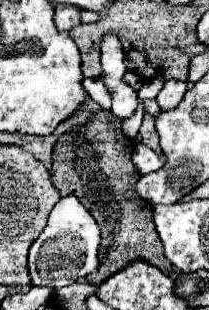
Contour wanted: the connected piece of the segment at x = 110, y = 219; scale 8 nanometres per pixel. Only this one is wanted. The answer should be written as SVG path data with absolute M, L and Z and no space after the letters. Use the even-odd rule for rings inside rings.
M103 108L91 114L91 120L85 126L75 132L65 132L53 148L51 182L57 186L61 196L67 196L69 192L75 194L101 228L99 266L91 276L87 276L87 282L95 286L135 258L151 262L165 274L171 274L173 270L173 264L163 254L163 244L153 224L151 204L143 202L135 194L133 184L139 180L139 174L131 162L131 154L133 140L121 132L121 118Z

